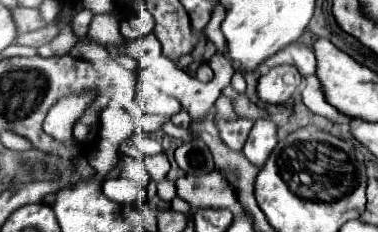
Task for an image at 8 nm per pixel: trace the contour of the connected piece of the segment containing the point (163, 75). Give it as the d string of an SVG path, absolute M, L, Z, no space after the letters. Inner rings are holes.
M147 35L147 37L141 37L141 39L137 39L137 41L125 43L125 55L137 59L137 63L139 63L139 67L141 67L141 81L149 81L151 85L159 87L163 93L175 95L175 97L181 101L181 105L189 109L191 119L201 119L201 117L205 117L205 113L207 113L207 111L215 105L215 101L219 99L221 89L229 85L231 75L233 75L233 71L235 71L233 65L227 61L225 55L215 53L215 55L211 55L211 59L207 61L207 63L211 63L211 69L213 69L215 77L213 77L213 81L209 81L209 83L201 83L201 81L197 81L195 77L189 77L185 71L181 71L171 59L167 59L167 57L161 55L159 41L157 41L155 35Z

